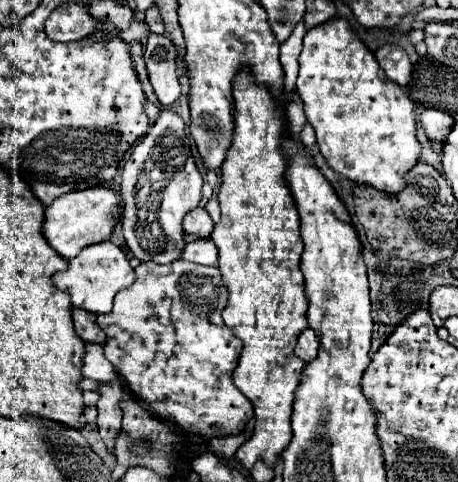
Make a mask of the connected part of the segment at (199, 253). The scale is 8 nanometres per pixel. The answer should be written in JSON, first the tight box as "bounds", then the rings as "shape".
{"bounds":[184,240,218,266],"shape":[[[194,240],[184,244],[184,260],[192,260],[196,264],[206,264],[206,266],[216,266],[218,262],[218,250],[212,246],[210,240]]]}

